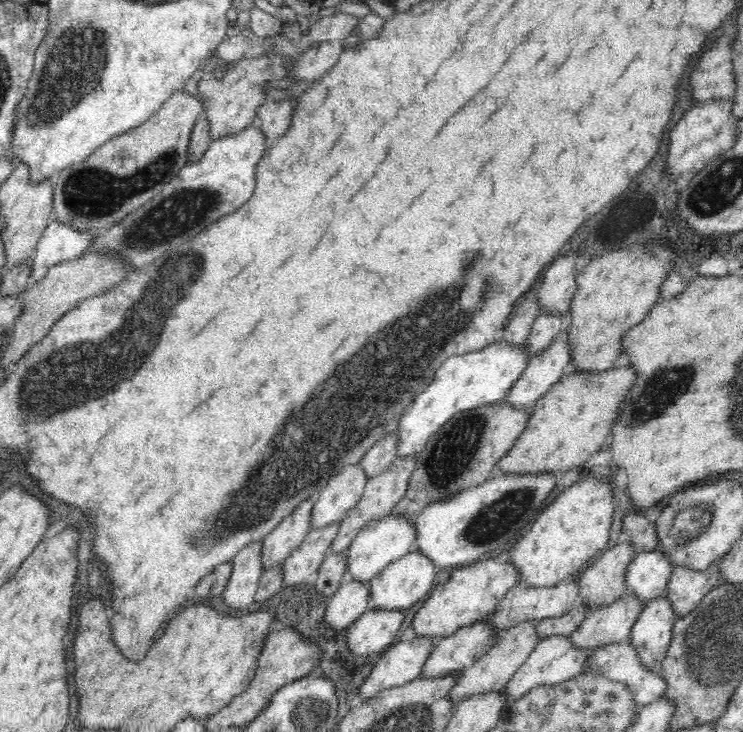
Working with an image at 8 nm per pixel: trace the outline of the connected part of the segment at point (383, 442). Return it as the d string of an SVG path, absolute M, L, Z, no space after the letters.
M395 431L384 435L375 446L367 450L359 462L359 469L368 478L382 474L396 458Z

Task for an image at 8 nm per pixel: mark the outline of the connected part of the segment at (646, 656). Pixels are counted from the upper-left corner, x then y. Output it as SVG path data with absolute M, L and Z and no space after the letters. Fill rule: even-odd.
M665 597L647 602L641 608L630 629L628 643L645 669L656 669L662 662L675 622L671 602Z

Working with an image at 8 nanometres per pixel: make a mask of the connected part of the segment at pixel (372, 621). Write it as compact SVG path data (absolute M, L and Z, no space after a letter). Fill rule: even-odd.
M364 611L346 630L346 648L352 656L372 656L385 651L396 636L407 612Z

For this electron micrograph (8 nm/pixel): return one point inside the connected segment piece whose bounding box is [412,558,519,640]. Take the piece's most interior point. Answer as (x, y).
(470, 594)

